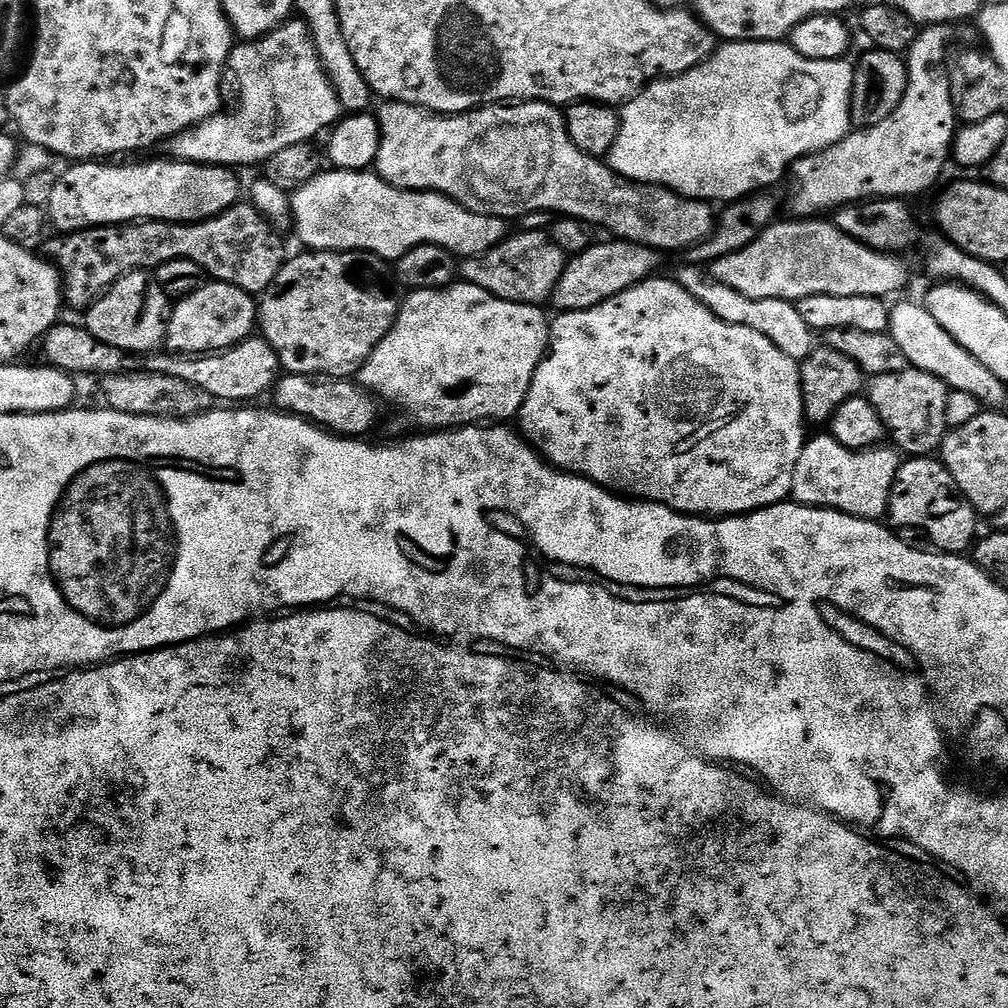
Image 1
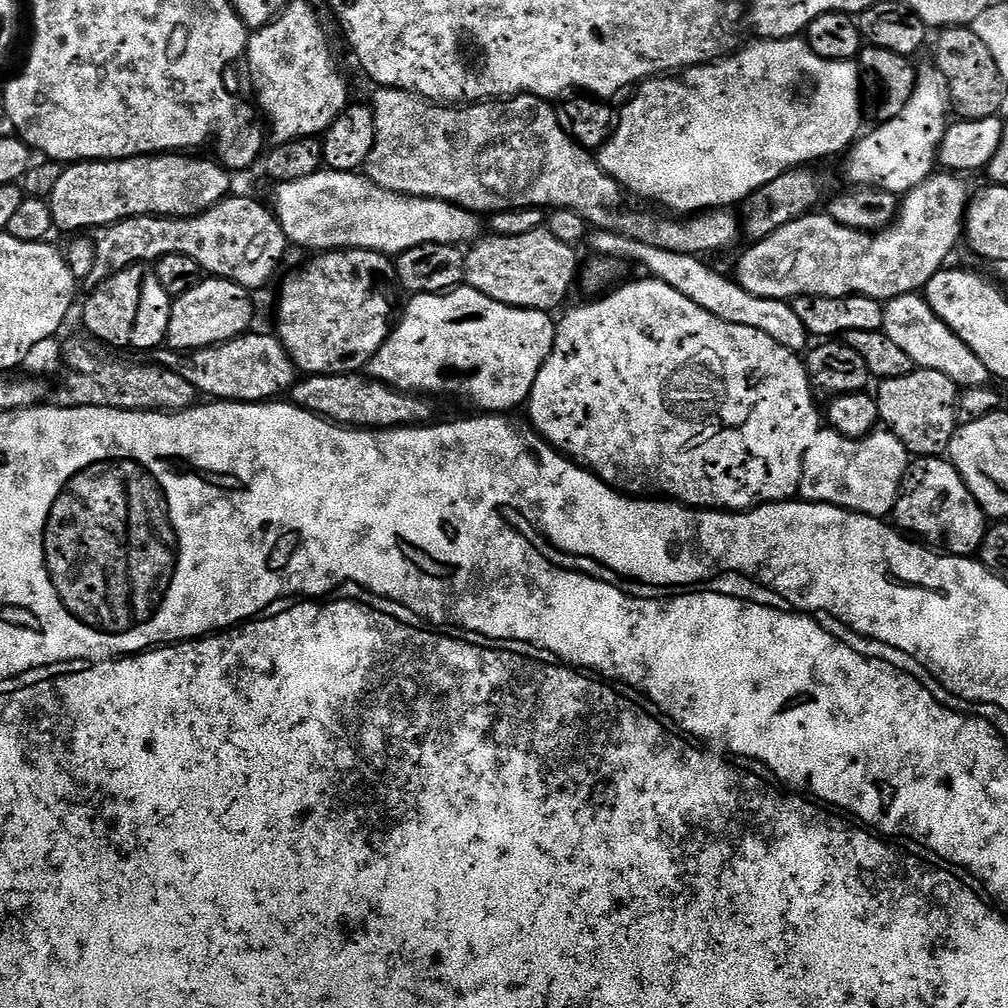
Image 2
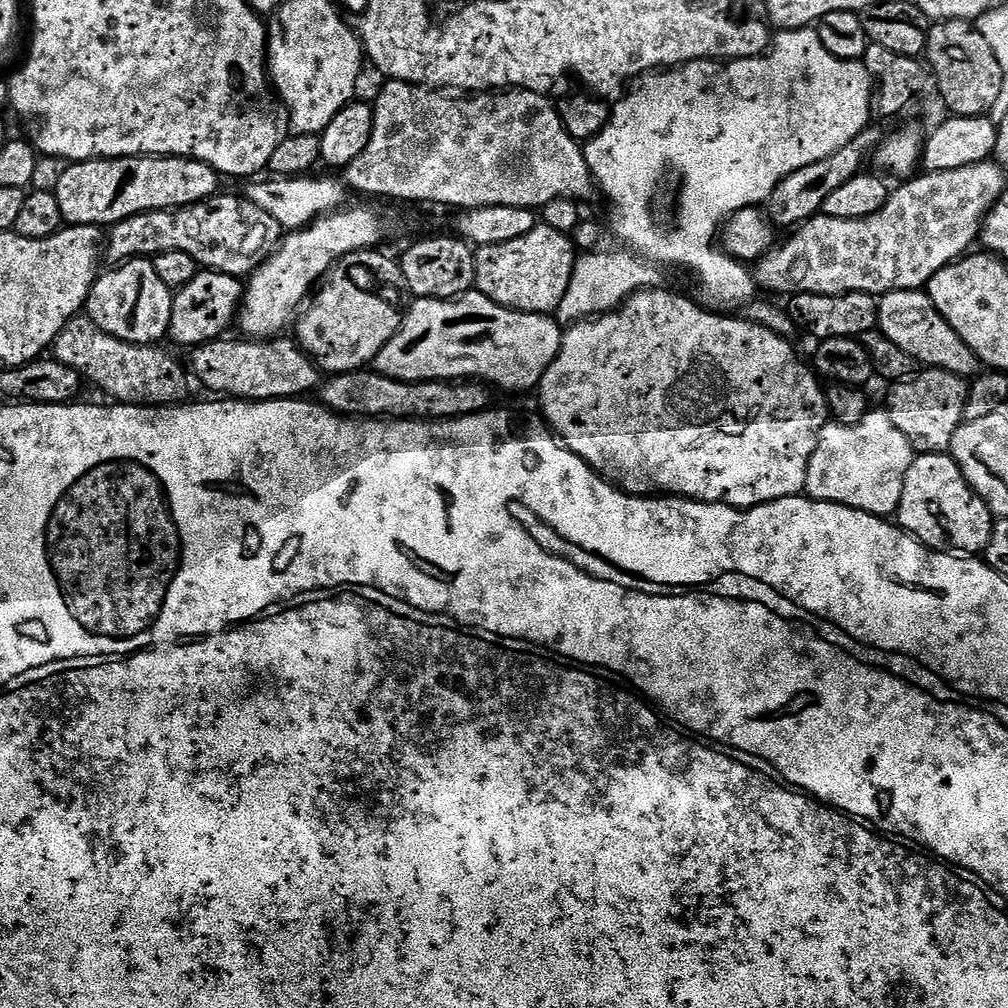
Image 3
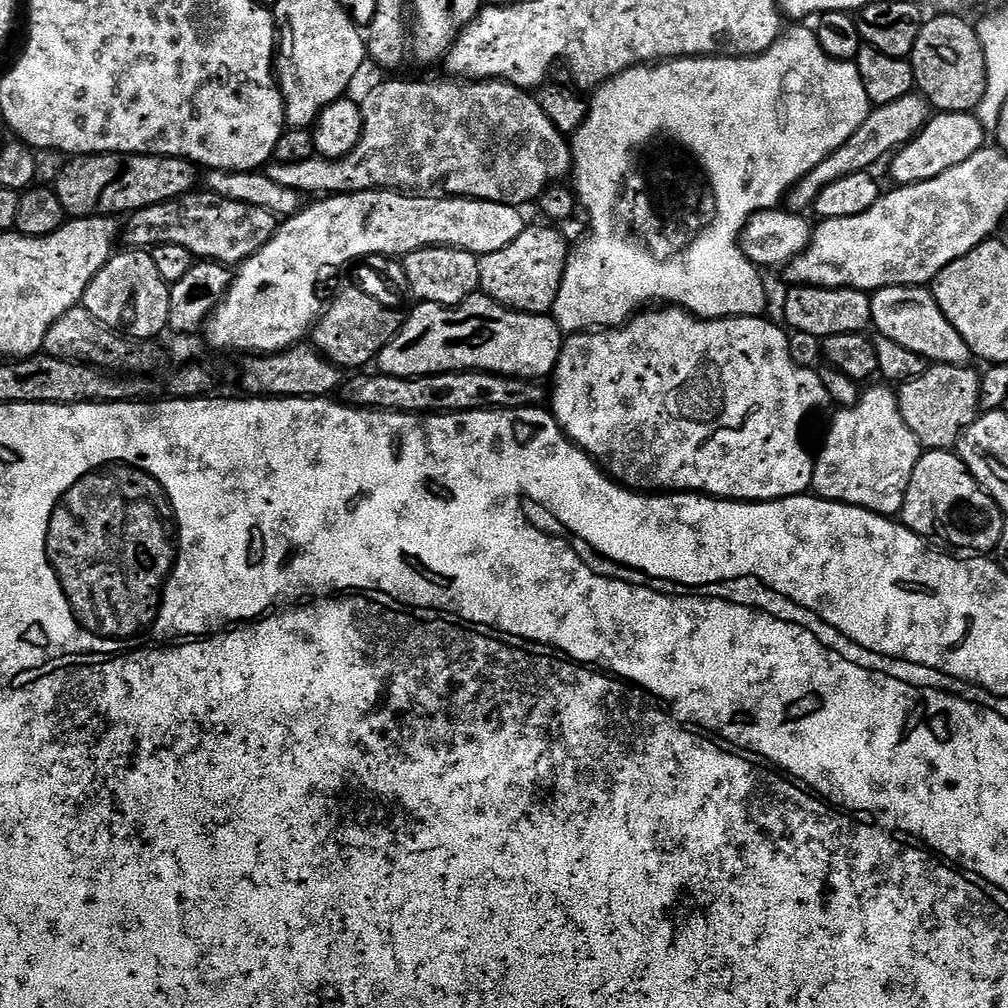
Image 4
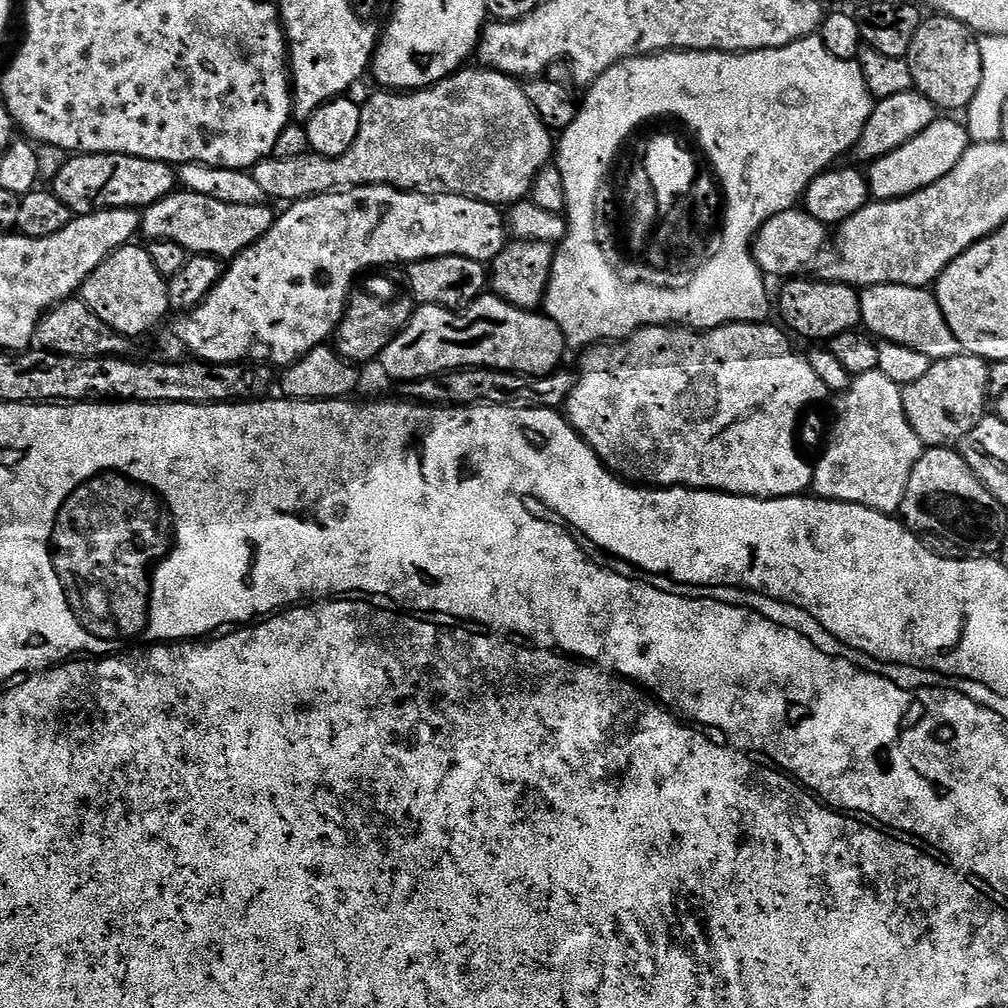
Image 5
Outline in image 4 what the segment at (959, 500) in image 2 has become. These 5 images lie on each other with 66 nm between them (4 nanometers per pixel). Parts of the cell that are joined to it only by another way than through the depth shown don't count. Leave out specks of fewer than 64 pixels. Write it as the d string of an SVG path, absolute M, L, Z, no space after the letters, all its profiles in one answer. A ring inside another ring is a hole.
M928 450L921 455L920 461L914 466L914 474L910 474L910 486L906 490L902 509L902 523L910 531L921 538L937 536L956 548L969 548L972 551L969 553L972 554L992 554L998 546L998 538L1002 538L1002 526L1005 522L1005 509L997 506L991 494L972 477L955 451Z

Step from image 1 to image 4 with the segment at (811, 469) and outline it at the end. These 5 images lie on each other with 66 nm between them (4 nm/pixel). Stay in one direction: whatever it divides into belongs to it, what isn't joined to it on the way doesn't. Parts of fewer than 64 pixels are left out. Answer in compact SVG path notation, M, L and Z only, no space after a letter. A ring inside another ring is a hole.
M883 387L861 391L857 404L837 411L828 428L824 449L820 456L818 452L812 466L811 491L821 500L852 504L892 518L904 507L910 474L914 474L922 449L910 426L902 422L896 392Z

